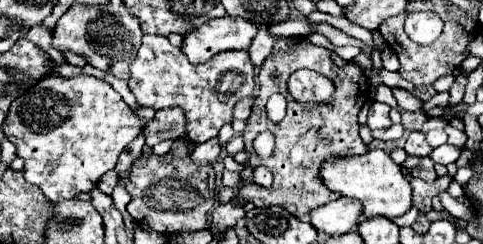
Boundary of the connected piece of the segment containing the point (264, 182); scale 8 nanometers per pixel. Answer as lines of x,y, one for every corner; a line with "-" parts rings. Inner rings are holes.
260,164
260,166
257,166
254,169
252,176
243,180
243,182
250,184
255,183
260,186
270,187
273,182
273,175
268,167

